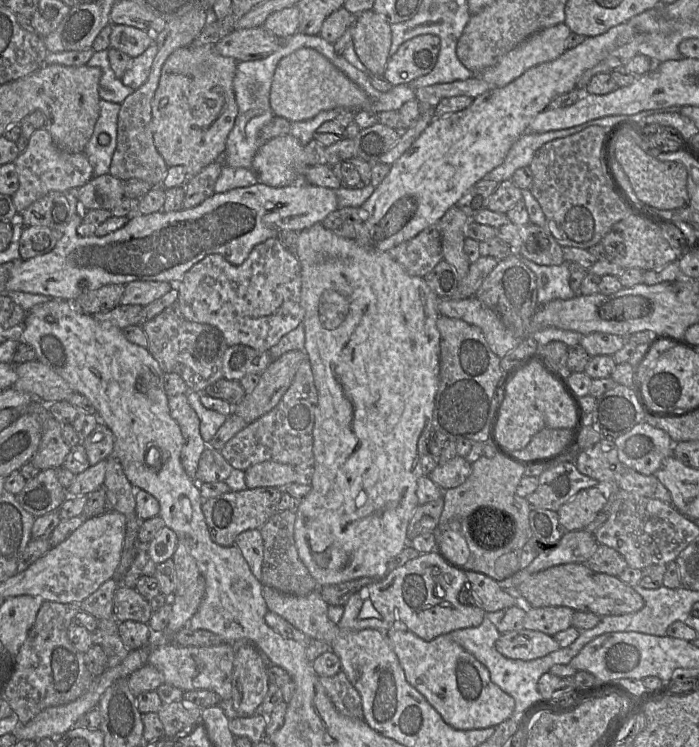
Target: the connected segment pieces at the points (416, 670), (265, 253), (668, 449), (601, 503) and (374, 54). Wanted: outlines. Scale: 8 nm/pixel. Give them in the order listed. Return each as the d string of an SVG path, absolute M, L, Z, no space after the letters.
M390 629L385 632L408 683L420 692L440 714L445 723L457 730L473 730L496 727L509 719L514 711L514 699L490 680L488 669L472 654L454 642L449 634L442 634L425 641L406 629Z
M270 238L256 245L249 254L248 258L238 266L232 265L220 254L212 254L206 256L204 259L193 265L187 272L185 272L182 277L175 283L175 287L178 291L176 302L178 303L183 316L191 322L209 324L218 328L221 331L228 346L240 344L249 346L259 351L268 351L272 346L277 344L284 335L295 329L300 323L303 323L305 316L305 310L302 307L301 301L300 262L296 255L282 246L277 238Z
M645 421L613 440L619 461L643 475L654 475L663 461L673 454L674 443L663 430Z
M596 486L579 491L558 510L559 522L566 531L582 530L607 503L607 489Z
M373 9L355 15L352 44L371 74L383 77L392 41L390 24Z

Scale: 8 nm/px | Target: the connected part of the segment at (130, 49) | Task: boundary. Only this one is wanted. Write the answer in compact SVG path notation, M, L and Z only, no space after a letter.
M112 24L110 47L135 58L155 43L155 36L135 27Z

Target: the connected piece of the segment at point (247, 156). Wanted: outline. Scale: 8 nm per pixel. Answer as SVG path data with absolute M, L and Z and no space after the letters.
M299 31L288 39L282 39L281 46L267 57L253 61L238 62L233 80L238 113L226 141L222 170L214 186L215 193L225 193L236 188L249 187L259 183L255 173L251 170L251 166L257 150L265 143L261 142L260 131L274 117L269 101L273 75L278 62L283 57L301 48L312 48L327 59L338 57L351 65L342 55L336 54L333 44L320 35L307 35Z

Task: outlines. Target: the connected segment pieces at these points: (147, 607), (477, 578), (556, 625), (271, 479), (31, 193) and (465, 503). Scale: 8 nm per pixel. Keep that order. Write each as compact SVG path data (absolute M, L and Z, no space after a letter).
M119 585L114 594L113 613L115 618L122 623L135 621L148 624L153 614L151 605L134 588Z
M473 571L464 574L467 578L466 587L476 596L486 613L506 610L516 605L516 599L504 591L494 579Z
M525 605L523 628L554 636L572 626L574 610L563 606L528 607Z
M275 461L257 463L245 470L247 488L276 487L284 489L296 481L296 473L292 466Z
M44 128L36 129L28 139L26 150L14 161L19 187L12 195L16 211L21 214L35 201L53 191L76 190L87 184L93 177L93 168L86 155L81 152L69 154L57 148L51 134Z
M497 453L493 458L480 457L472 464L471 473L464 483L456 488L443 491L444 506L438 526L444 526L451 520L467 519L480 506L492 506L505 511L520 521L521 528L524 528L527 538L529 538L529 541L522 548L519 559L520 569L526 568L542 550L540 549L541 542L533 536L530 528L531 505L527 498L520 497L516 493L517 486L524 477L524 471L525 467Z

